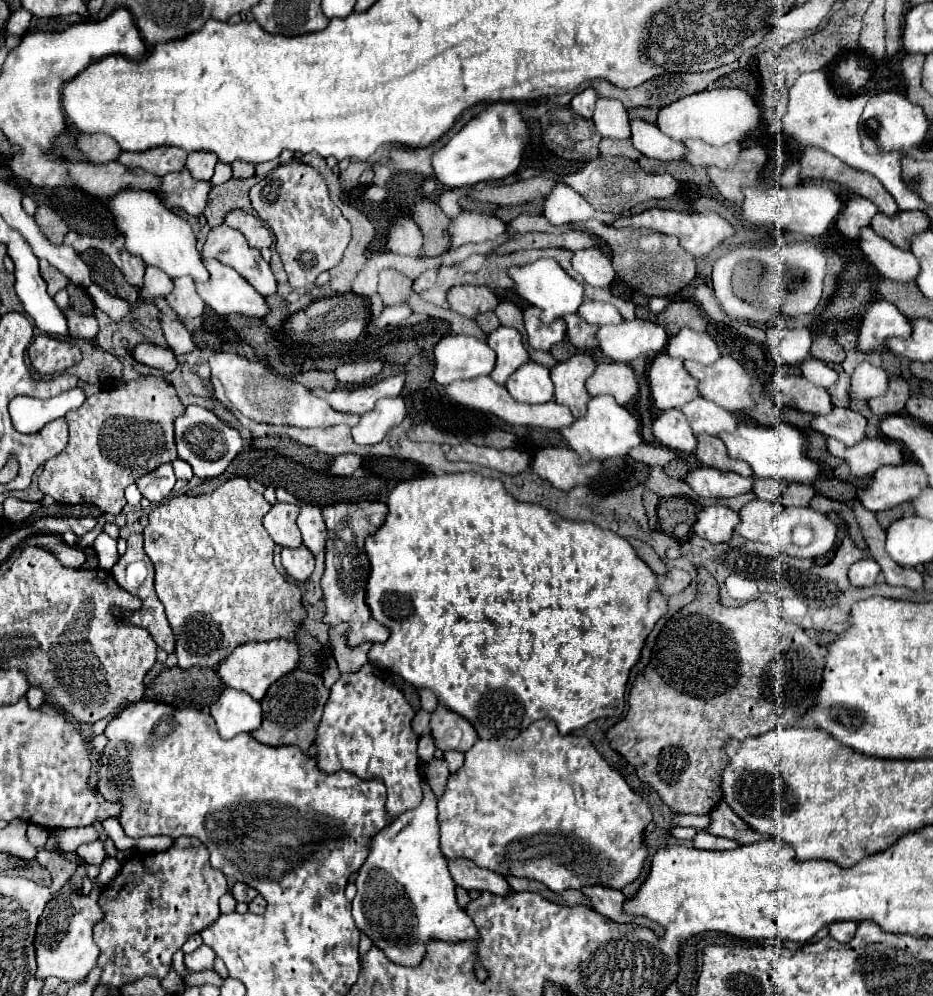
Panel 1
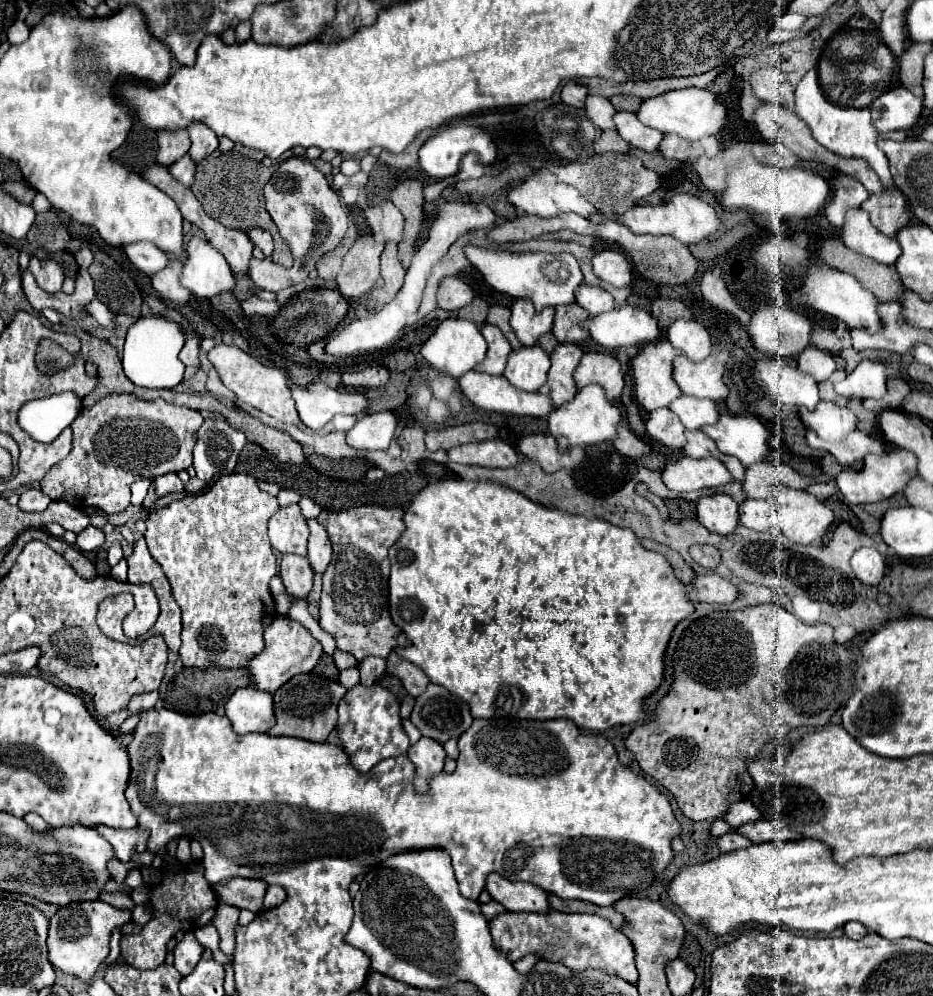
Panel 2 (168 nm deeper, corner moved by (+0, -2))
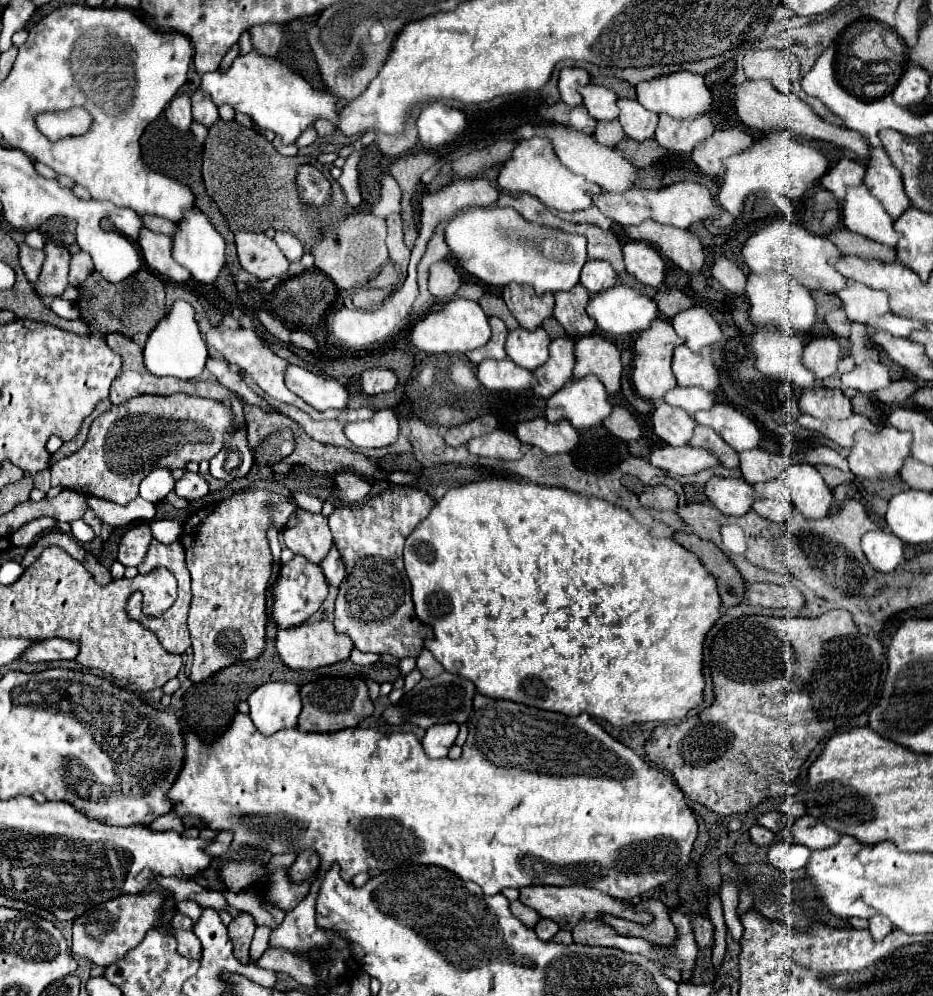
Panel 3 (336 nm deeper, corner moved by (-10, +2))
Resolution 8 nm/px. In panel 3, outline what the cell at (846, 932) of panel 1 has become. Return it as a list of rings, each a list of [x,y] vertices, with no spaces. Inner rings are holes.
[[[875,915],[869,921],[869,931],[871,931],[873,939],[879,939],[881,941],[883,937],[887,937],[893,931],[893,923],[885,915]]]

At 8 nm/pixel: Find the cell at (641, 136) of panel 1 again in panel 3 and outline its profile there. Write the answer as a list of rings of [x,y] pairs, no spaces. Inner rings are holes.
[[[619,99],[619,123],[627,137],[635,141],[645,141],[655,135],[657,113],[645,109],[637,99]]]

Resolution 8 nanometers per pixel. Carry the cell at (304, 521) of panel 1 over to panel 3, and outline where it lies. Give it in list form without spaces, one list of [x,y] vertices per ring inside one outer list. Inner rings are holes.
[[[333,547],[333,551],[329,551],[329,555],[321,561],[321,569],[323,569],[323,573],[325,573],[327,583],[331,583],[331,585],[335,585],[335,587],[339,587],[341,581],[345,579],[345,565],[343,565],[341,555],[339,555],[339,551],[337,551],[335,547]]]

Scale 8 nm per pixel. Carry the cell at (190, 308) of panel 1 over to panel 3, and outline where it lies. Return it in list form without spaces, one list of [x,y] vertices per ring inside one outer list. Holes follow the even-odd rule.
[[[143,225],[141,231],[139,231],[139,247],[143,251],[145,263],[153,271],[157,271],[165,277],[171,277],[173,281],[179,281],[179,283],[189,279],[189,271],[173,259],[171,239],[167,235],[155,233],[155,231],[151,231]]]

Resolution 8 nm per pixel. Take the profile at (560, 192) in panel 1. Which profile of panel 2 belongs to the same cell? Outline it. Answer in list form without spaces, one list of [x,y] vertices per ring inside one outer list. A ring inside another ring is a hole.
[[[545,169],[511,189],[507,199],[523,213],[539,217],[557,217],[559,213],[569,211],[583,217],[595,213],[595,207],[591,207],[591,203],[587,203],[573,187],[559,183],[557,177]]]

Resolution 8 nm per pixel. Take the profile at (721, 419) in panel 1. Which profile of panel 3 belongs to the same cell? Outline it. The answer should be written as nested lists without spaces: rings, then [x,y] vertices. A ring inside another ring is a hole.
[[[679,385],[673,387],[671,391],[667,391],[663,395],[663,401],[669,405],[677,405],[677,407],[685,409],[689,415],[715,405],[715,399],[711,393],[701,391],[699,387],[679,387]]]

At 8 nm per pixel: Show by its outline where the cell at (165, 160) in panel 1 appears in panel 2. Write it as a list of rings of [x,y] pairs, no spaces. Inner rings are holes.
[[[175,131],[171,135],[159,135],[159,151],[157,151],[157,163],[163,167],[171,167],[175,161],[179,161],[183,155],[187,155],[191,147],[187,131]]]

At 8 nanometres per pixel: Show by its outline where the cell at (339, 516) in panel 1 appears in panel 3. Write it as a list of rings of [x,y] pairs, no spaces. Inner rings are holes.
[[[397,485],[367,499],[361,505],[341,505],[329,517],[329,527],[335,537],[335,547],[341,553],[341,559],[347,567],[347,577],[339,587],[339,597],[335,603],[333,625],[337,633],[351,635],[359,651],[365,651],[365,653],[371,651],[379,655],[389,653],[399,659],[419,657],[421,649],[425,647],[425,639],[433,637],[433,629],[421,623],[413,609],[411,583],[403,567],[403,545],[405,545],[407,535],[425,519],[425,515],[431,513],[435,505],[437,505],[435,497],[431,497],[427,491]]]

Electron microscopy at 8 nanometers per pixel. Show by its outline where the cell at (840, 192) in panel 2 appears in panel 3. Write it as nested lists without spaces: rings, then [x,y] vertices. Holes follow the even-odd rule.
[[[841,157],[823,177],[821,177],[821,185],[831,191],[837,201],[843,201],[845,197],[845,189],[851,185],[859,185],[863,183],[863,175],[865,175],[865,167],[857,161],[849,161],[845,157]]]

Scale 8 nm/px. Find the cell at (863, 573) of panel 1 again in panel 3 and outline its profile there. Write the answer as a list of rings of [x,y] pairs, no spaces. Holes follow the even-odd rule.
[[[885,529],[867,531],[861,539],[861,547],[867,561],[883,573],[893,571],[903,559],[903,541]]]

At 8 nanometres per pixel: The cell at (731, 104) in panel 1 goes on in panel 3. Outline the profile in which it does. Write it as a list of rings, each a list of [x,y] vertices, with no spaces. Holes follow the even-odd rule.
[[[677,71],[677,73],[669,73],[669,75],[659,75],[655,79],[637,83],[635,89],[637,89],[637,101],[643,107],[647,107],[649,111],[655,111],[655,113],[667,113],[675,119],[697,117],[699,113],[707,113],[713,105],[711,93],[703,85],[703,75],[691,73],[691,71]]]

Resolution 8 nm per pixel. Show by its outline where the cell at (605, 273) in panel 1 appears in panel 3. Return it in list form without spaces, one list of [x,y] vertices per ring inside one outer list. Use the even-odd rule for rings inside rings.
[[[633,241],[623,247],[625,267],[635,275],[643,285],[659,287],[665,279],[665,261],[663,257],[645,241]]]

